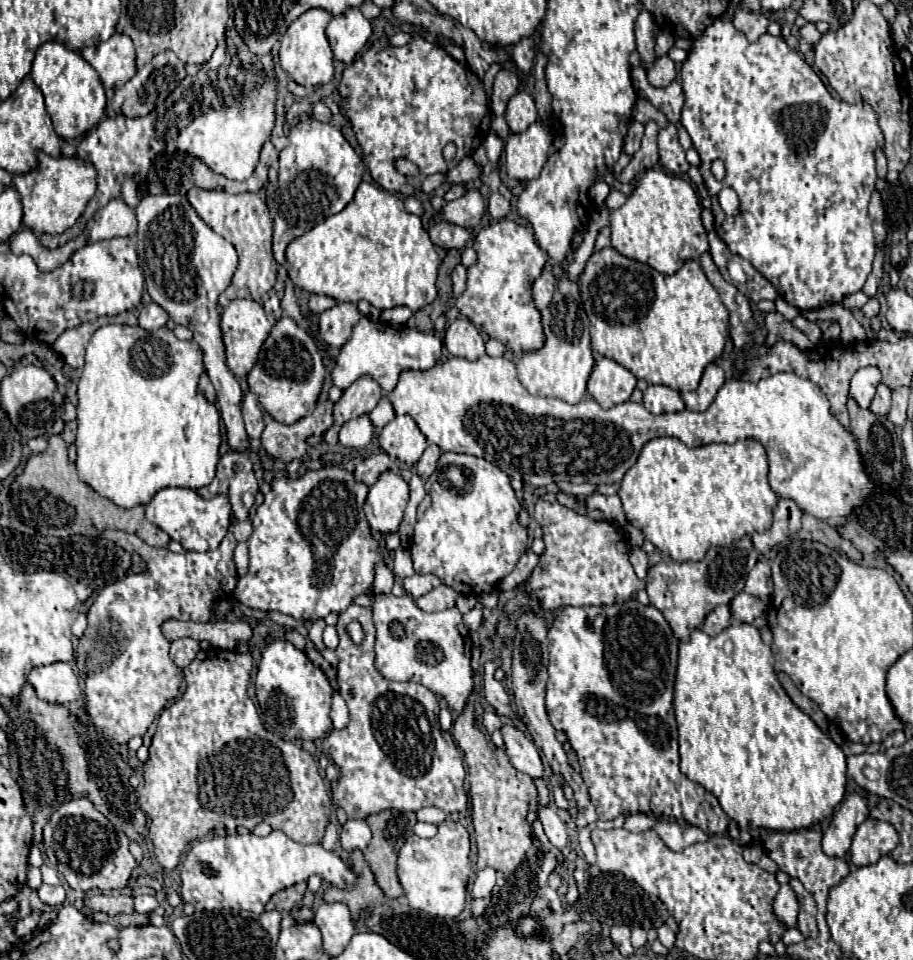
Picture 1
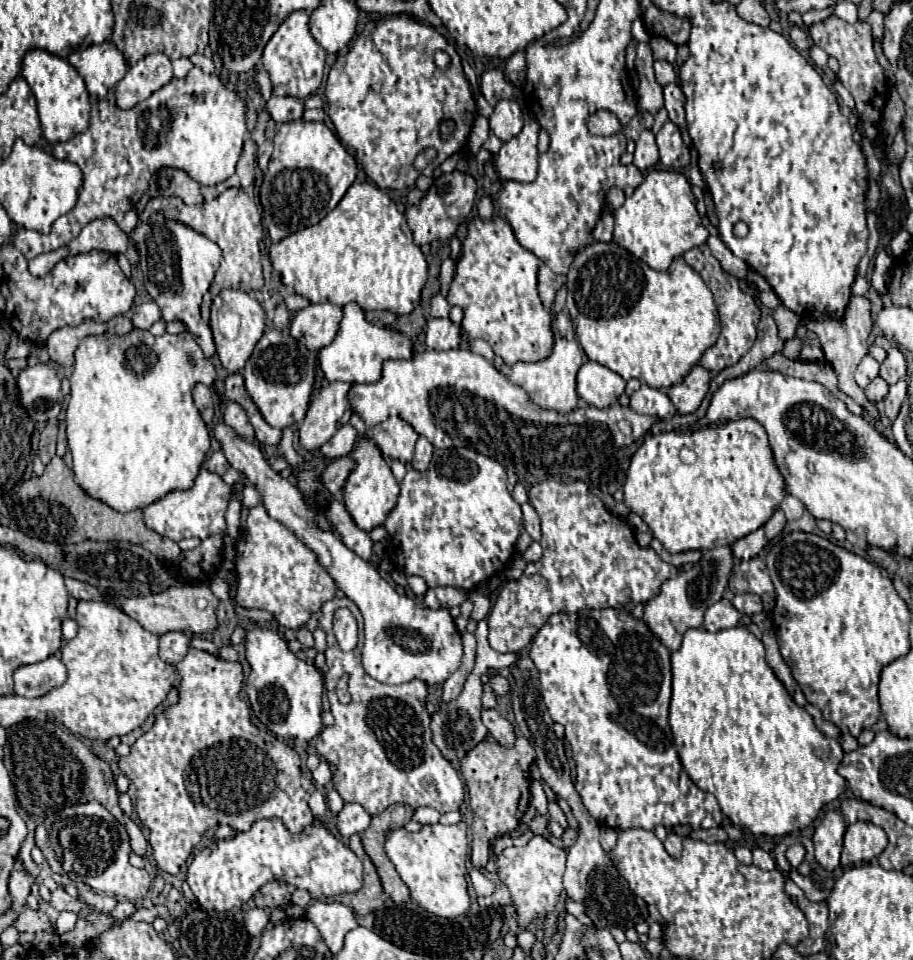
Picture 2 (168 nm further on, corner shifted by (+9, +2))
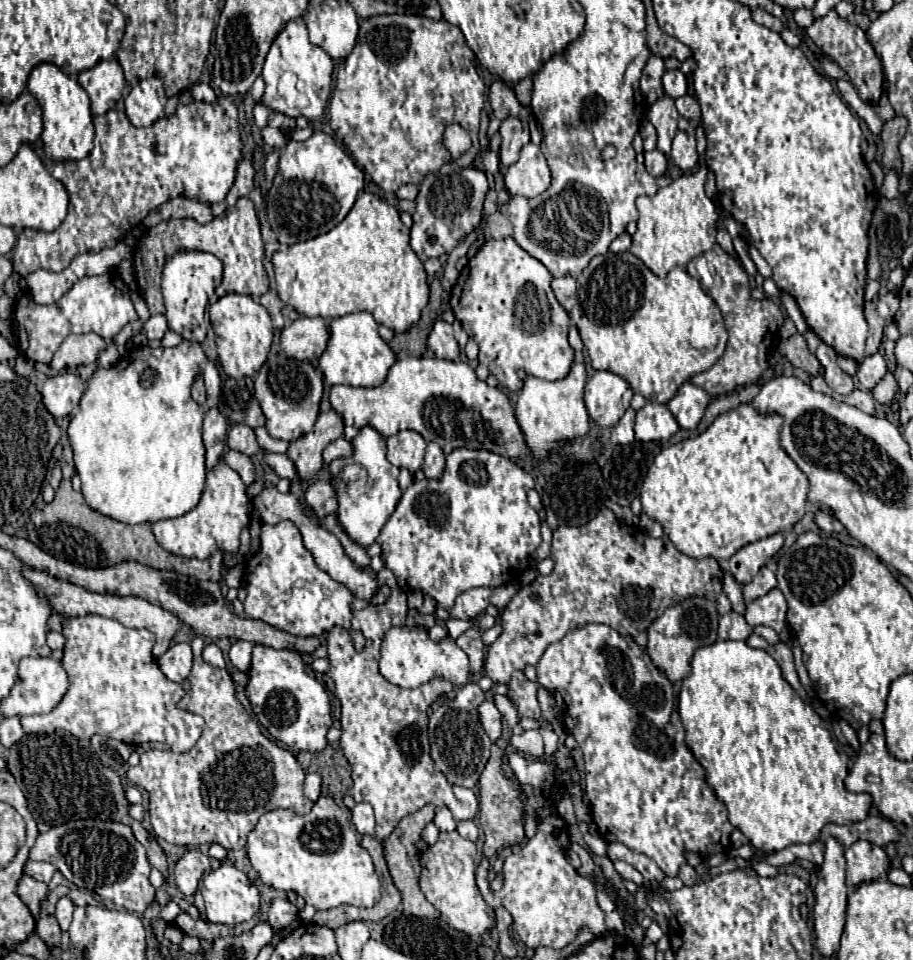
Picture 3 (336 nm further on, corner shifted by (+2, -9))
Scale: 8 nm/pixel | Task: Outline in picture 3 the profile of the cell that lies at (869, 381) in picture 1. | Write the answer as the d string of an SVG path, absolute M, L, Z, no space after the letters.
M874 354L874 356L868 356L866 360L862 360L862 364L858 366L858 380L864 388L872 390L886 374L886 362L880 354Z

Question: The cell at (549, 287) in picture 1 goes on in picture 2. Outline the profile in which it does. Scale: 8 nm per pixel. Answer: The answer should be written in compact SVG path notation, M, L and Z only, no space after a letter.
M541 265L539 267L539 297L543 301L543 305L547 309L553 307L553 301L555 301L555 293L565 285L565 275L557 275L553 273L547 265Z

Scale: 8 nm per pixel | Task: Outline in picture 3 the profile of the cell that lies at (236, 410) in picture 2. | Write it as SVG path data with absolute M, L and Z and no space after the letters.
M234 424L228 430L228 446L232 450L238 450L238 452L246 454L246 456L252 456L252 454L256 454L260 450L254 430L250 426L246 426L246 424Z

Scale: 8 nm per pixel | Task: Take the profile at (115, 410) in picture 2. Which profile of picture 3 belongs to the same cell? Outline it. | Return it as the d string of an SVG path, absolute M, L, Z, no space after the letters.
M184 340L174 348L132 348L112 368L98 366L94 370L82 394L80 412L68 426L76 472L90 508L124 524L142 524L182 516L198 504L206 480L202 418L208 410L208 406L196 404L190 396L190 386L198 372L204 374L206 400L218 400L220 370L206 358L202 346L192 340Z

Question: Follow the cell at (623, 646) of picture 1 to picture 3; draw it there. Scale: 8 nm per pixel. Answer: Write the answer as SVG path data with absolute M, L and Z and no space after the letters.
M586 624L586 626L580 626L580 628L572 628L562 640L550 644L546 648L546 652L542 654L542 658L540 658L540 662L536 666L536 672L538 672L538 684L544 686L556 698L556 702L560 700L564 704L564 716L562 716L564 728L568 730L568 734L572 734L576 738L580 750L584 752L584 762L586 762L586 796L590 800L592 818L594 818L594 822L596 822L596 826L600 830L600 836L606 842L616 840L616 842L626 844L632 850L638 850L638 852L650 856L666 872L666 876L676 876L678 874L680 864L686 862L686 856L684 856L686 850L692 850L692 852L698 852L698 854L706 854L706 856L718 852L718 846L720 846L720 852L728 850L728 846L730 846L730 832L734 830L734 826L728 820L726 806L714 796L712 788L704 780L704 768L696 762L696 758L692 756L692 752L684 744L684 728L682 728L682 724L670 724L670 718L672 718L672 712L674 712L678 696L676 696L674 684L668 680L668 676L664 672L660 672L656 668L656 664L650 660L646 648L638 646L632 636L620 636L614 628L610 628L606 624Z

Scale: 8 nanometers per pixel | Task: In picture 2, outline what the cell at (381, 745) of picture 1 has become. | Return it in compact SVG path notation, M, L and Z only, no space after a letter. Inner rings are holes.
M343 597L325 601L321 607L319 627L327 633L325 657L329 671L323 677L335 723L331 727L325 727L315 743L317 753L337 769L333 775L333 785L343 801L361 803L371 817L383 813L393 803L407 803L411 807L429 805L439 813L459 811L465 799L465 785L451 763L443 759L441 751L431 741L431 717L425 709L425 703L421 701L427 697L427 683L413 679L403 685L387 685L375 681L365 673L361 662L365 639L364 621L351 599ZM339 607L351 609L351 613L357 617L359 645L349 653L343 653L339 649L331 629L333 613ZM343 673L349 675L349 705L341 705L339 699L335 699L335 685Z

